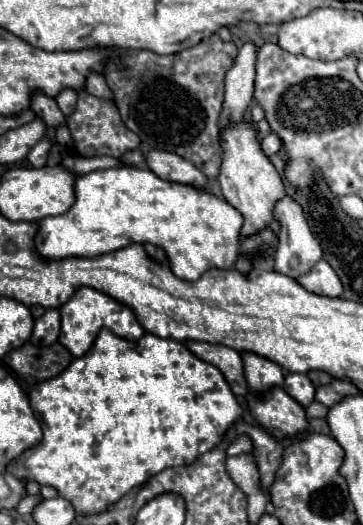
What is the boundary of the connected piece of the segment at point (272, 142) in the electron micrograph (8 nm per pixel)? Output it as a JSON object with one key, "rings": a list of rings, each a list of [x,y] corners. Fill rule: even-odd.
{"rings":[[[268,133],[268,135],[262,139],[260,147],[262,147],[262,151],[264,151],[264,153],[270,157],[270,155],[274,155],[274,153],[278,153],[278,151],[280,151],[280,147],[282,147],[282,141],[278,139],[278,135],[274,135],[274,133]]]}

